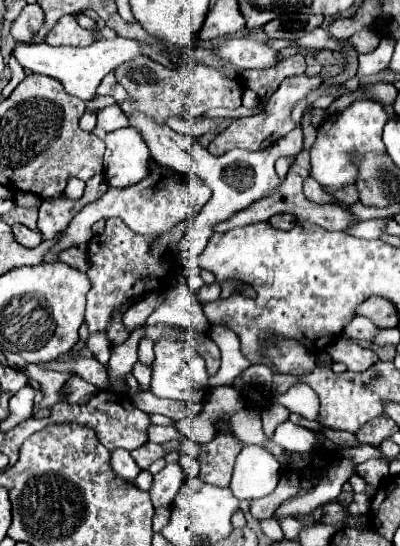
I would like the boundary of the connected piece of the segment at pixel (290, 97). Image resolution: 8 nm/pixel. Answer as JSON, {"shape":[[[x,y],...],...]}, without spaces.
{"shape":[[[302,74],[302,76],[286,78],[286,80],[280,84],[280,88],[264,102],[264,106],[266,106],[268,112],[262,112],[262,114],[250,116],[250,118],[238,118],[238,120],[234,120],[224,132],[220,132],[220,134],[210,142],[208,150],[210,150],[214,156],[220,156],[220,154],[224,154],[224,152],[228,152],[228,150],[234,150],[234,148],[260,150],[260,148],[264,148],[264,146],[270,146],[276,138],[282,138],[284,134],[288,134],[290,130],[296,128],[294,120],[290,118],[294,106],[296,106],[300,100],[308,98],[314,90],[318,90],[320,84],[322,84],[322,76],[320,76],[320,74],[316,74],[316,76],[306,76],[306,74]]]}

